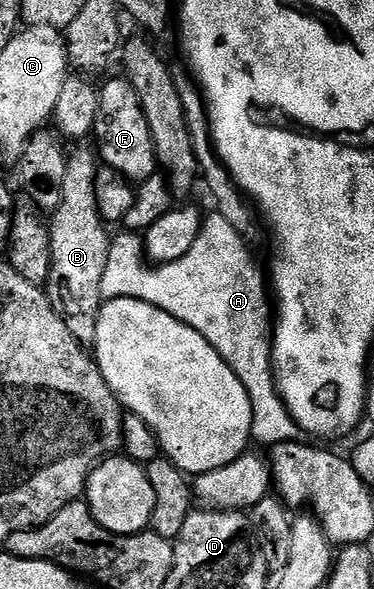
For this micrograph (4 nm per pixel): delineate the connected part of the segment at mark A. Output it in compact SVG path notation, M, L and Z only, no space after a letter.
M215 210L209 211L203 217L198 239L194 246L190 246L190 254L186 258L178 258L178 262L150 266L144 255L144 242L139 235L130 231L121 231L120 237L112 240L112 245L106 258L106 271L102 273L100 283L101 301L117 300L118 298L134 298L178 318L186 326L198 330L210 346L234 370L234 374L242 382L246 394L250 398L252 407L252 440L255 443L291 444L297 439L298 429L296 421L288 413L288 407L280 396L280 389L276 387L276 377L272 370L272 341L274 339L274 312L268 309L270 288L266 283L266 276L260 273L252 252L248 249L249 241L241 236L222 214Z

